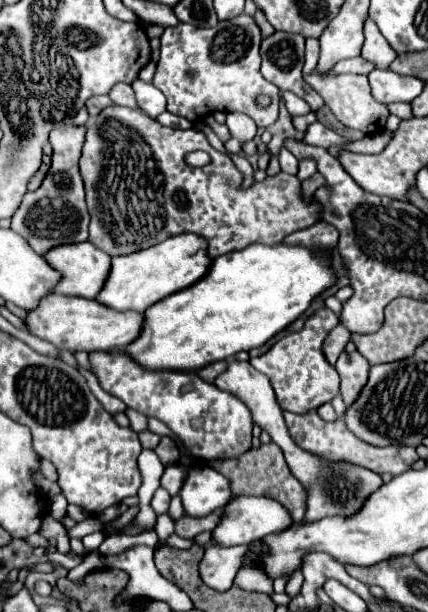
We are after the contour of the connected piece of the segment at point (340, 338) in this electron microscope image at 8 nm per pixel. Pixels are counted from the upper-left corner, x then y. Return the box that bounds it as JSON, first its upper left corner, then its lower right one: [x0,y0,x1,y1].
[323,324,351,364]

